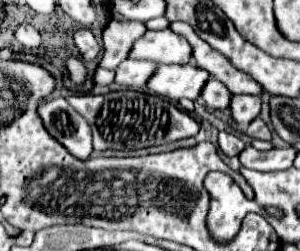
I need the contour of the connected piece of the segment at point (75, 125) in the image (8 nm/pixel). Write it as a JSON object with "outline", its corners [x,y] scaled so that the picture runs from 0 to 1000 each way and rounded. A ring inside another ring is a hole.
{"outline":[[[217,390],[143,406],[130,422],[130,454],[157,526],[190,550],[243,622],[263,637],[290,637],[303,622],[303,502],[230,422]]]}

